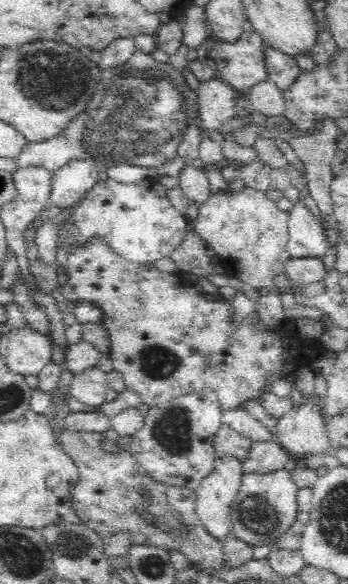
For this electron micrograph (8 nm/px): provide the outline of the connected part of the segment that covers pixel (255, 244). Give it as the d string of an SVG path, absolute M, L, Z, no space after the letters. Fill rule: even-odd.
M228 186L225 191L217 191L199 205L195 230L206 247L215 251L217 264L222 265L229 275L241 279L242 284L249 283L256 289L273 286L273 278L285 272L285 264L290 260L286 248L289 239L287 212L268 199L263 190L245 186L241 191L233 192Z

